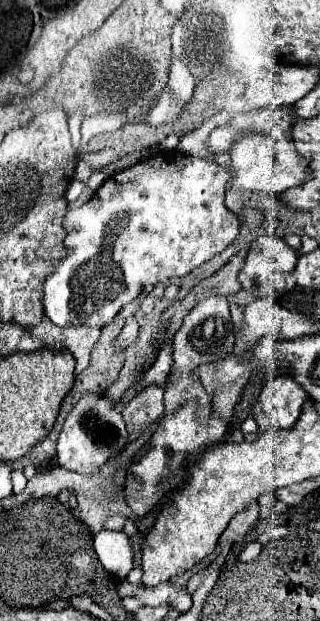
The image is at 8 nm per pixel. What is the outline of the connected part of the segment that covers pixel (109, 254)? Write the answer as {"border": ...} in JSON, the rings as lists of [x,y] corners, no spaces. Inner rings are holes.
{"border":[[[159,152],[107,178],[89,202],[79,208],[69,208],[65,216],[65,246],[69,254],[43,284],[47,318],[57,326],[103,328],[107,322],[113,322],[119,310],[133,302],[145,286],[187,276],[191,270],[223,252],[239,234],[239,218],[225,206],[227,180],[227,170],[217,162],[183,152]]]}

